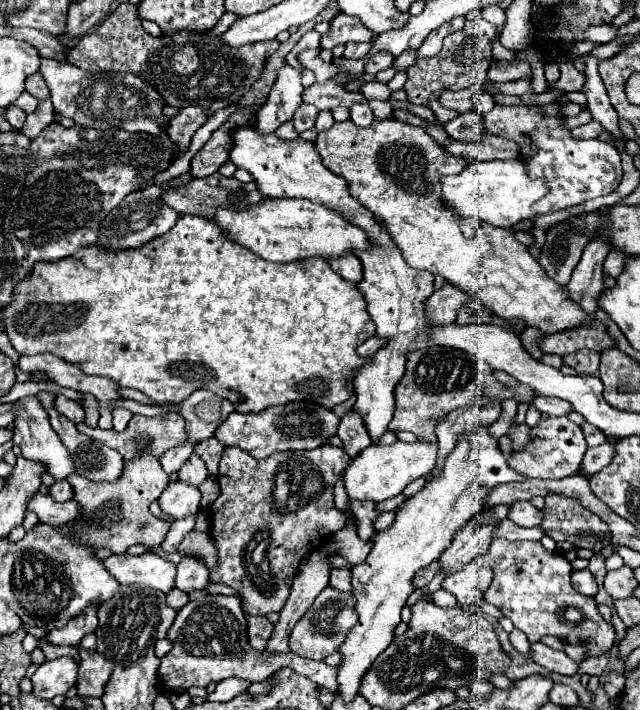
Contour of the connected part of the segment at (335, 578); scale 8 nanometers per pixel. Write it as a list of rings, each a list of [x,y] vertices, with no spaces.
[[[334,568],[334,570],[330,572],[330,586],[332,586],[332,588],[336,588],[336,590],[350,592],[350,590],[352,590],[350,580],[352,580],[350,570],[338,570],[338,568]]]

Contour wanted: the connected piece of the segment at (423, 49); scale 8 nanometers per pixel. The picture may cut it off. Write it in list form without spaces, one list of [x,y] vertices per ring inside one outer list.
[[[460,16],[460,18],[452,20],[450,24],[442,24],[440,28],[432,30],[432,32],[428,34],[428,38],[422,42],[422,46],[418,48],[418,60],[420,60],[420,58],[432,58],[432,56],[436,56],[436,54],[442,50],[442,40],[444,40],[450,32],[460,30],[462,26],[464,26],[464,18]]]

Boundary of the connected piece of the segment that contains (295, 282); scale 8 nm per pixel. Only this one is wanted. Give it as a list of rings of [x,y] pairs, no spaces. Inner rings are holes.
[[[180,216],[180,220],[170,232],[150,240],[140,248],[114,252],[90,244],[80,248],[76,254],[66,256],[60,262],[36,262],[30,274],[24,280],[20,280],[20,284],[14,286],[14,300],[2,308],[2,314],[4,314],[2,320],[4,330],[18,354],[52,352],[76,364],[84,374],[104,376],[120,386],[136,388],[156,404],[166,404],[166,402],[178,404],[180,400],[186,400],[194,390],[204,388],[216,392],[218,396],[228,398],[234,404],[236,412],[260,412],[274,404],[286,404],[298,400],[308,400],[326,408],[334,408],[336,404],[346,402],[348,396],[352,394],[352,384],[348,384],[346,380],[352,380],[354,370],[366,364],[366,360],[362,360],[356,354],[356,346],[374,334],[374,322],[364,308],[364,296],[360,296],[356,284],[348,284],[348,280],[340,278],[326,260],[312,258],[288,264],[268,262],[250,252],[248,248],[230,240],[224,234],[224,230],[220,230],[214,222],[204,220],[200,216]]]

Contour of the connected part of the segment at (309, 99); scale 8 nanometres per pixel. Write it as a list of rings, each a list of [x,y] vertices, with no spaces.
[[[316,82],[302,92],[302,102],[314,104],[318,110],[332,110],[336,106],[350,106],[352,102],[364,102],[366,98],[362,92],[348,92],[342,84],[328,82]]]

